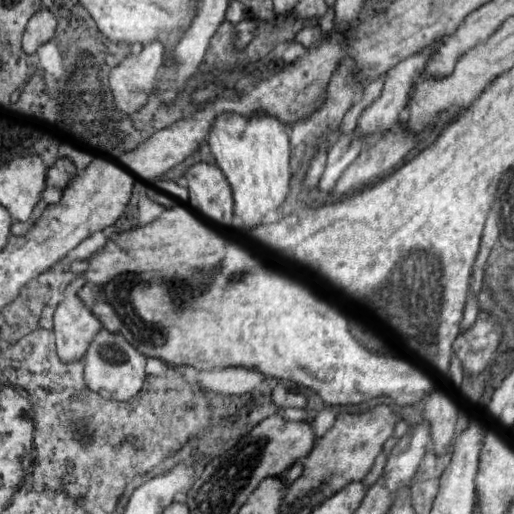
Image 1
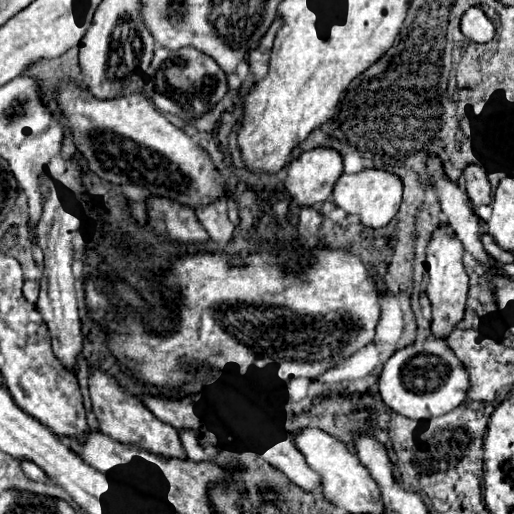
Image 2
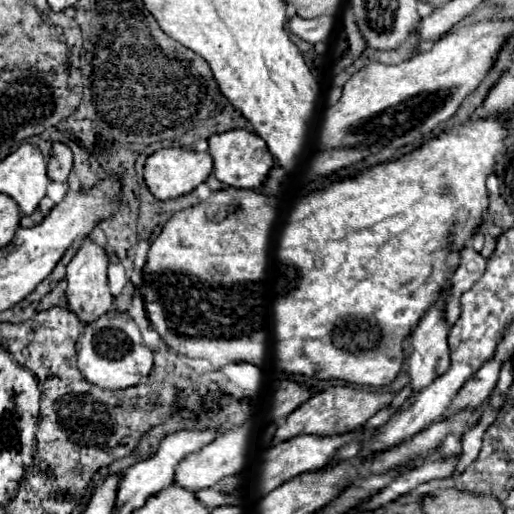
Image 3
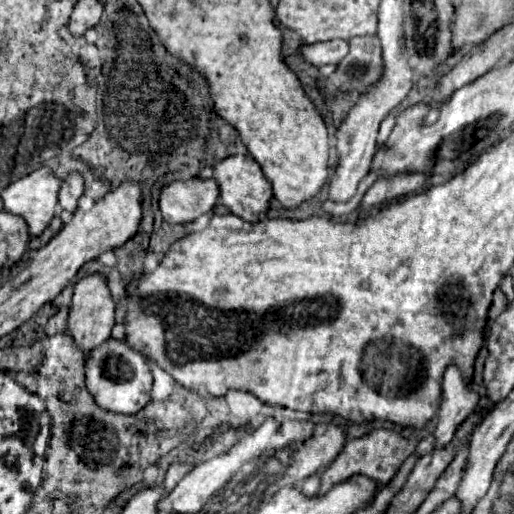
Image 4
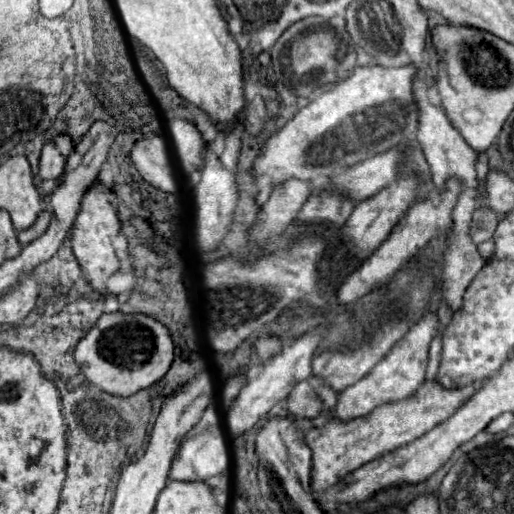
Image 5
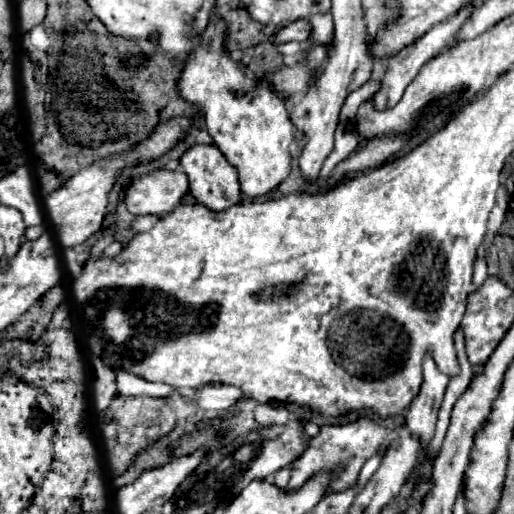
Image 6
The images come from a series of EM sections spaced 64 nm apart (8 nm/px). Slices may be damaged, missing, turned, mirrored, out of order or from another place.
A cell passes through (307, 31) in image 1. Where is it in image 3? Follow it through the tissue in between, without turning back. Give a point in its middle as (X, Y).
(314, 31)

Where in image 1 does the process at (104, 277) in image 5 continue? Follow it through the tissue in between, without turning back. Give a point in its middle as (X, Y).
(75, 326)

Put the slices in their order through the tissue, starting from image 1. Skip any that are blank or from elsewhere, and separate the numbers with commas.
1, 6, 4, 3, 2, 5

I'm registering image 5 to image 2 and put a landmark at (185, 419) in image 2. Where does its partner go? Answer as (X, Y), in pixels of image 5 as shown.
(327, 388)

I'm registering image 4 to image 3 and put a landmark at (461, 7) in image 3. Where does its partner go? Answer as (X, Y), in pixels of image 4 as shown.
(504, 42)

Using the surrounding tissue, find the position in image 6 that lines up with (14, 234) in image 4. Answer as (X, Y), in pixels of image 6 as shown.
(8, 225)

